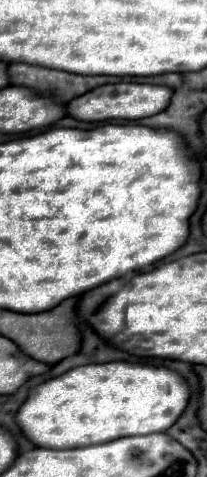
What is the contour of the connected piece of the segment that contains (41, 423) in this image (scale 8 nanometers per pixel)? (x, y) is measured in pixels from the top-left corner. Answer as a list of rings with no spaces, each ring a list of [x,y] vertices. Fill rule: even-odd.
[[[108,362],[108,364],[88,364],[78,366],[62,376],[50,378],[30,390],[26,402],[16,412],[16,422],[22,434],[40,448],[80,448],[90,444],[104,444],[108,440],[124,436],[140,436],[166,432],[184,412],[190,398],[190,388],[186,380],[160,366],[132,364],[132,362]]]

